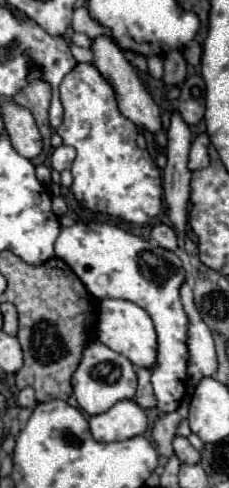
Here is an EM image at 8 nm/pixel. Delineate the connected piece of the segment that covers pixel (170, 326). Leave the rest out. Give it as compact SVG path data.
M79 222L69 228L61 228L55 242L55 256L69 264L69 268L81 278L85 288L95 298L129 300L149 312L151 320L155 322L155 332L159 340L157 366L151 370L151 384L159 402L157 408L161 412L177 410L185 394L189 358L189 318L185 316L179 296L179 290L185 282L185 268L179 256L161 246L153 250L153 246L147 240L141 240L113 224L97 222Z

